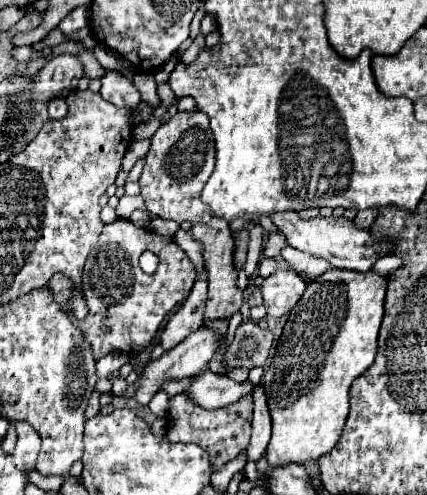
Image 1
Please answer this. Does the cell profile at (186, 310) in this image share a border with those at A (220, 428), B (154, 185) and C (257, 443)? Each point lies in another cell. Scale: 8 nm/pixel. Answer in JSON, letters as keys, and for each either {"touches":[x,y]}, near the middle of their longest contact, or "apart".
{"A":"apart","B":"apart","C":"apart"}

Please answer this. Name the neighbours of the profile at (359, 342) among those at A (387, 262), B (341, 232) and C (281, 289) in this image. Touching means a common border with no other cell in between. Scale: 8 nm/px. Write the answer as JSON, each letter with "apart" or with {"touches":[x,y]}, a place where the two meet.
{"A":{"touches":[378,273]},"B":{"touches":[350,269]},"C":{"touches":[299,297]}}

